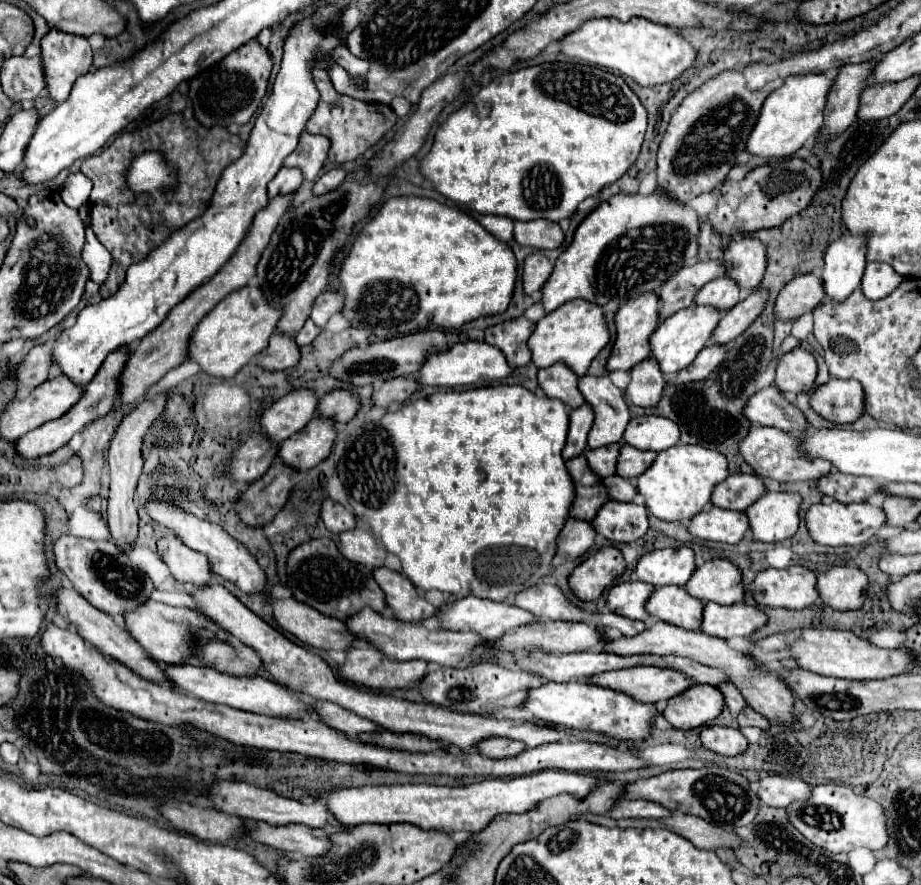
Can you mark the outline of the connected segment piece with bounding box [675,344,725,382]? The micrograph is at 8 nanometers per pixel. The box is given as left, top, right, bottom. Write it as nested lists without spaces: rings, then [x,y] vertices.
[[[709,344],[707,348],[701,350],[701,354],[697,354],[697,358],[695,358],[695,362],[691,366],[687,366],[685,370],[679,372],[675,382],[697,382],[697,380],[703,380],[723,360],[725,360],[725,346],[723,344]]]

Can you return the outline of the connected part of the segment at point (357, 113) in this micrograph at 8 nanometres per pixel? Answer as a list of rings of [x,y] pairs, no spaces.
[[[315,68],[313,70],[313,80],[317,84],[317,90],[321,92],[321,100],[317,110],[313,112],[313,116],[307,122],[307,130],[315,130],[309,134],[323,134],[329,136],[331,140],[331,148],[329,148],[329,160],[335,164],[343,164],[349,160],[355,160],[357,156],[361,156],[367,148],[371,148],[373,144],[377,144],[381,140],[381,136],[385,136],[389,130],[395,126],[397,116],[391,110],[390,106],[371,102],[361,102],[343,94],[337,94],[325,68]]]

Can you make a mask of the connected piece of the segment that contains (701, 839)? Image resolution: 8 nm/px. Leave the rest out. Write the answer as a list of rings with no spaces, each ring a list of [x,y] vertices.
[[[671,814],[669,818],[657,818],[657,820],[649,820],[649,818],[637,818],[635,826],[639,828],[667,828],[683,838],[687,838],[689,842],[693,842],[697,848],[705,848],[705,850],[713,850],[717,846],[725,846],[725,848],[733,848],[739,844],[739,838],[731,832],[721,830],[719,826],[711,826],[709,822],[697,818],[697,816],[689,816],[689,814]]]

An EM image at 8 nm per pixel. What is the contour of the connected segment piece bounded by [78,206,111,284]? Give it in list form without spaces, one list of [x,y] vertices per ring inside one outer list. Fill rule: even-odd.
[[[83,206],[79,210],[79,216],[85,224],[86,243],[83,248],[83,260],[91,270],[91,280],[101,284],[111,268],[111,254],[105,250],[105,246],[101,246],[95,238],[95,234],[91,232],[91,218],[89,216],[89,207]]]

